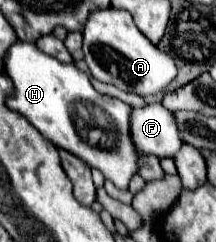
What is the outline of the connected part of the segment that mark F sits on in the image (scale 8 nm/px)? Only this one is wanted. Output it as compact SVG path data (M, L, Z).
M160 103L132 109L130 139L138 153L156 157L174 157L178 147L182 147L182 139L174 127L174 117Z

